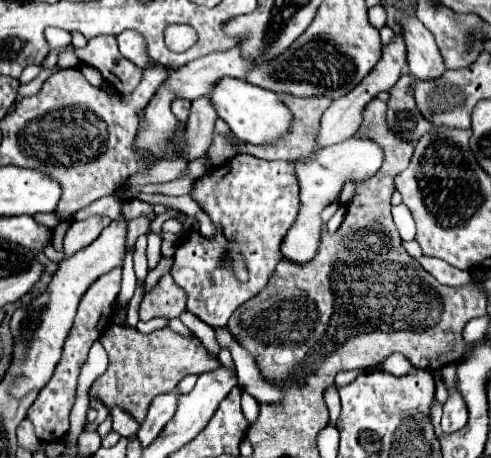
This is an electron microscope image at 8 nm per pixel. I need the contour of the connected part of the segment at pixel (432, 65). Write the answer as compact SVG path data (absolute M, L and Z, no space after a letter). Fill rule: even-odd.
M405 16L401 22L401 34L407 46L407 64L409 72L415 78L431 80L445 72L443 58L437 50L433 34L415 18Z

